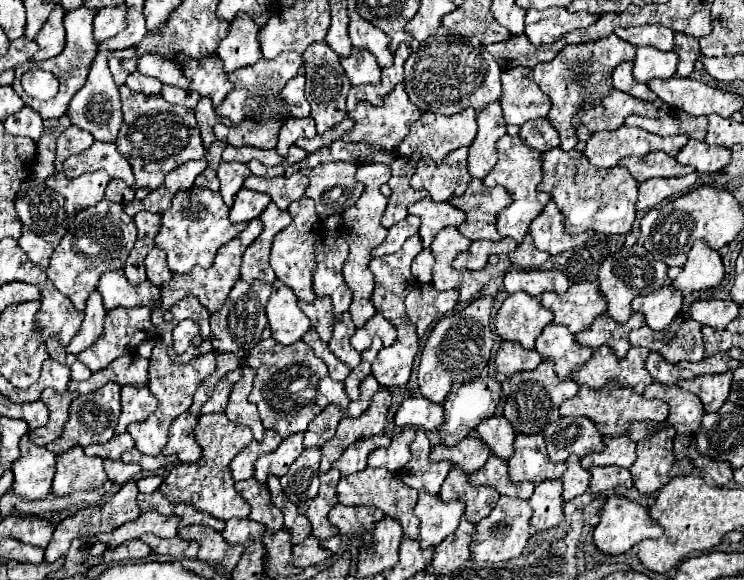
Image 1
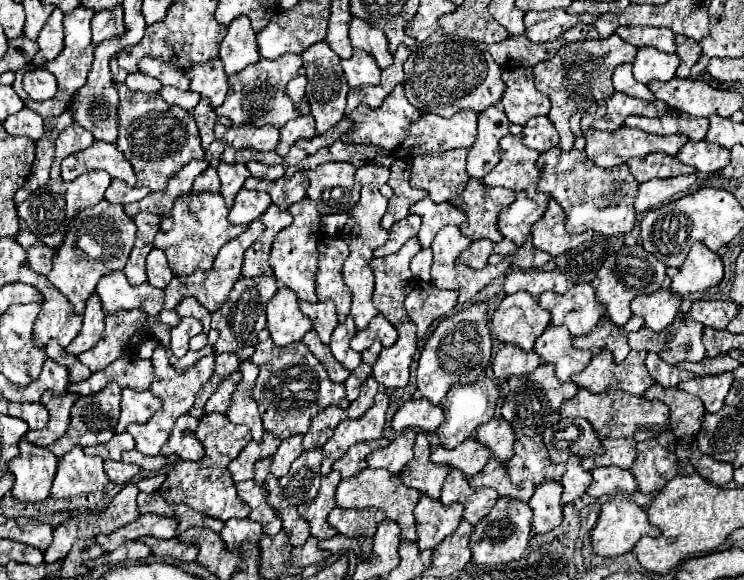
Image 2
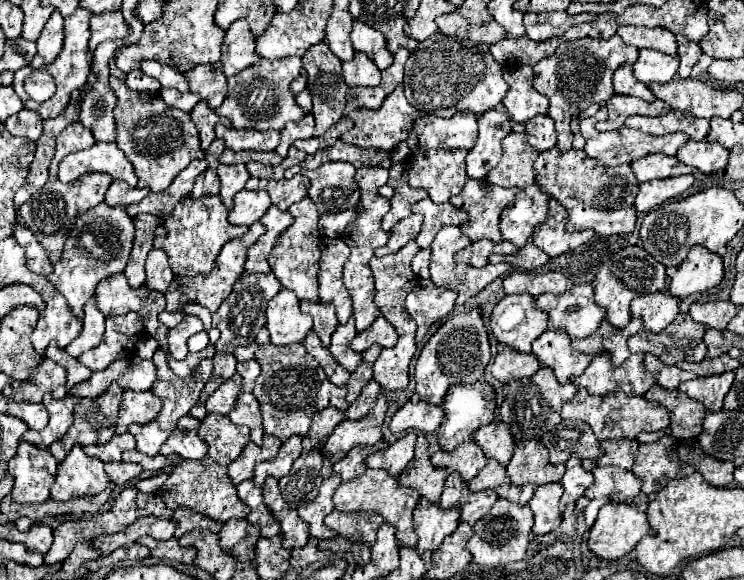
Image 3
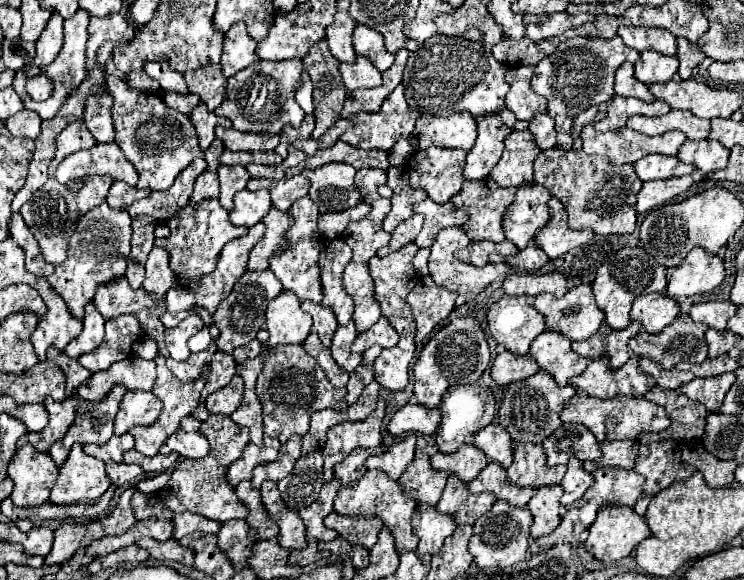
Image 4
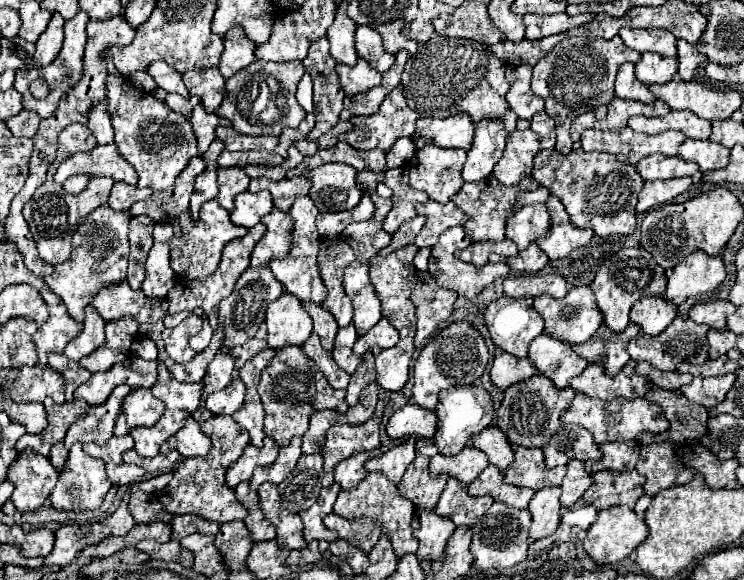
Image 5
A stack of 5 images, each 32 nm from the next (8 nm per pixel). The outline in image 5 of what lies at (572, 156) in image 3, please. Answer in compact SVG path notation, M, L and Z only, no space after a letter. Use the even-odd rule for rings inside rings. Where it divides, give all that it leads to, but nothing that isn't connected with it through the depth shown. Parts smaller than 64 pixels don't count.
M542 150L534 158L532 176L550 190L552 196L558 196L570 214L570 220L578 228L592 228L598 236L626 236L636 228L636 202L644 186L642 176L634 166L616 160L612 154L604 152L584 152L574 150L568 156L558 154L556 150Z

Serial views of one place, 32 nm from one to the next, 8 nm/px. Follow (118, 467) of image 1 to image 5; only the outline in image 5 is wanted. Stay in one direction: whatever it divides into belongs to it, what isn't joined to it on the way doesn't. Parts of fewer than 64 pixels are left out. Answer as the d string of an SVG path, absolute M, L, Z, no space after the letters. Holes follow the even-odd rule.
M106 464L106 474L108 474L110 482L116 486L132 486L142 480L144 468L140 468L136 464L120 464L120 466Z

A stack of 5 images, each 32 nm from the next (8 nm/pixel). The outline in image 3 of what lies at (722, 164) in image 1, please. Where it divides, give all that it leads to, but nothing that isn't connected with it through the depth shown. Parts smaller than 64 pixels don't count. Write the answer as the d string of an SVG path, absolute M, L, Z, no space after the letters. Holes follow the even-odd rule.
M688 140L680 150L678 150L678 160L684 164L690 164L694 168L698 168L702 174L710 174L710 172L718 172L724 170L728 164L728 150L716 142L694 142Z

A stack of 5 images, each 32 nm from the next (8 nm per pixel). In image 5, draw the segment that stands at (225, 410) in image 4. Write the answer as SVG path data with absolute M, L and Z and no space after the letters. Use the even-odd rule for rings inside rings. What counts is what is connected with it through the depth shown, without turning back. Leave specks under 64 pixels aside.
M234 378L224 390L214 392L206 398L206 408L212 414L234 414L244 404L244 382Z

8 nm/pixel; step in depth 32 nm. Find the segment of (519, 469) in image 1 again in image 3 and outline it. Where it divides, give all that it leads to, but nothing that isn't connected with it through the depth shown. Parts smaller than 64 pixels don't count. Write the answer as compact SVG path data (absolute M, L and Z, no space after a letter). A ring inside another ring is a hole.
M518 440L506 472L514 486L542 486L550 482L560 482L566 466L552 466L548 462L548 452L544 450L544 444L540 440Z

